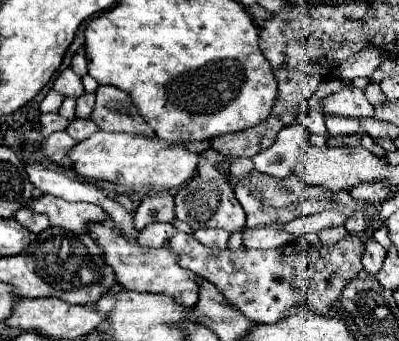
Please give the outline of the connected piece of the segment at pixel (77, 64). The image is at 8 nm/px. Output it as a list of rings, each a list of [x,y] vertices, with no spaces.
[[[79,49],[75,55],[73,55],[73,61],[71,61],[71,69],[83,77],[87,73],[87,59],[85,59],[85,49]]]

